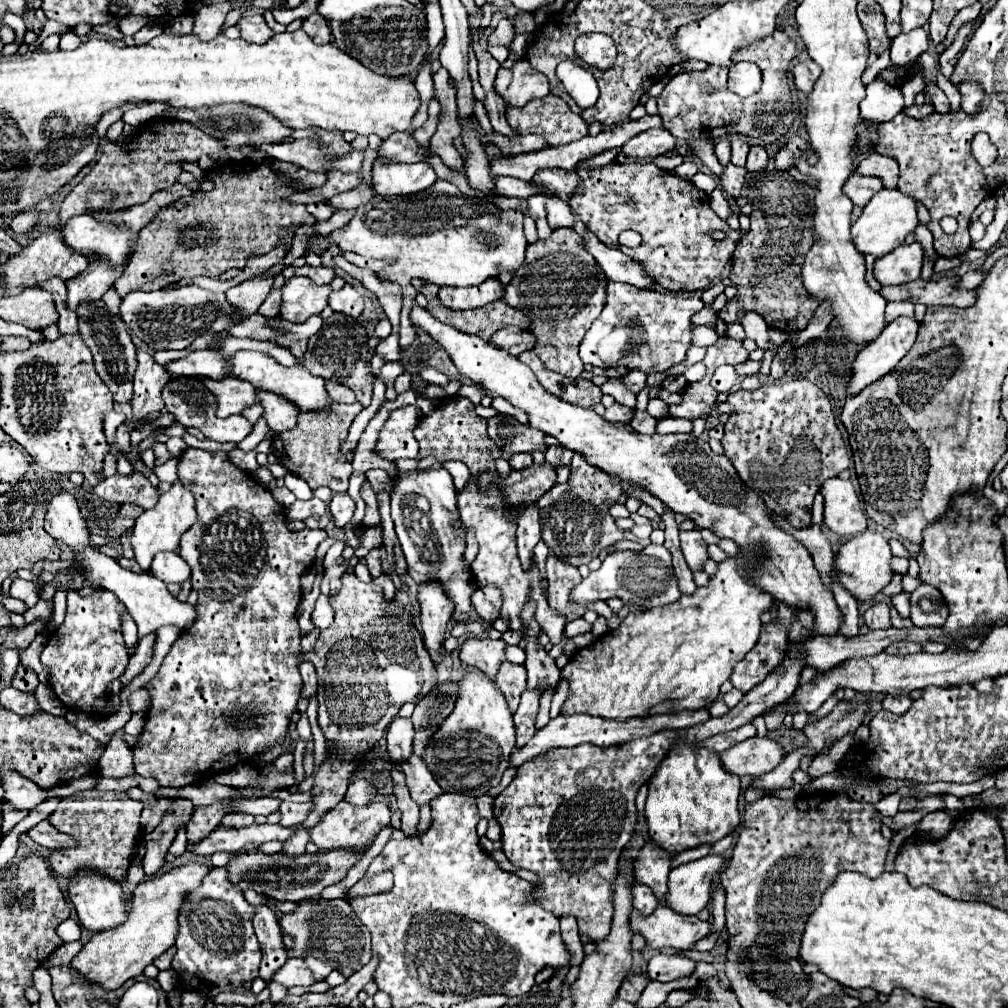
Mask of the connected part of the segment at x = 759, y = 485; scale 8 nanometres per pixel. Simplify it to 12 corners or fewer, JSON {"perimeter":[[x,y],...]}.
{"perimeter":[[734,390],[722,446],[794,528],[850,464],[830,398]]}

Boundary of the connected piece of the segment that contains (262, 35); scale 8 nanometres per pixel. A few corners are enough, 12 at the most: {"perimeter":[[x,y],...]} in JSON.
{"perimeter":[[262,14],[242,16],[236,28],[248,42],[264,44],[274,36]]}

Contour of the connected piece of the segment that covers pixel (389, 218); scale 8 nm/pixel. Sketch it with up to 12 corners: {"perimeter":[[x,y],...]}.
{"perimeter":[[448,180],[374,196],[310,236],[406,284],[474,286],[522,266],[524,214]]}

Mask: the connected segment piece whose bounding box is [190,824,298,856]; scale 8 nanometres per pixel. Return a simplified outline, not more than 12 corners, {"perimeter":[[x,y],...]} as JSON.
{"perimeter":[[218,826],[190,852],[250,850],[262,842],[286,842],[298,826]]}

